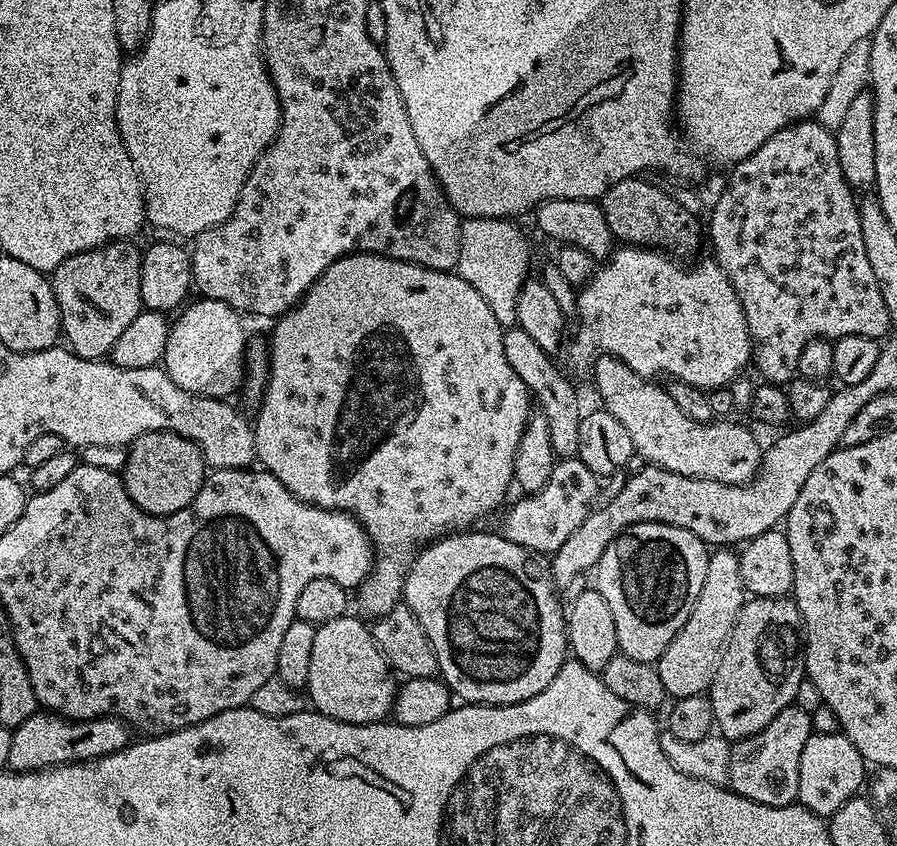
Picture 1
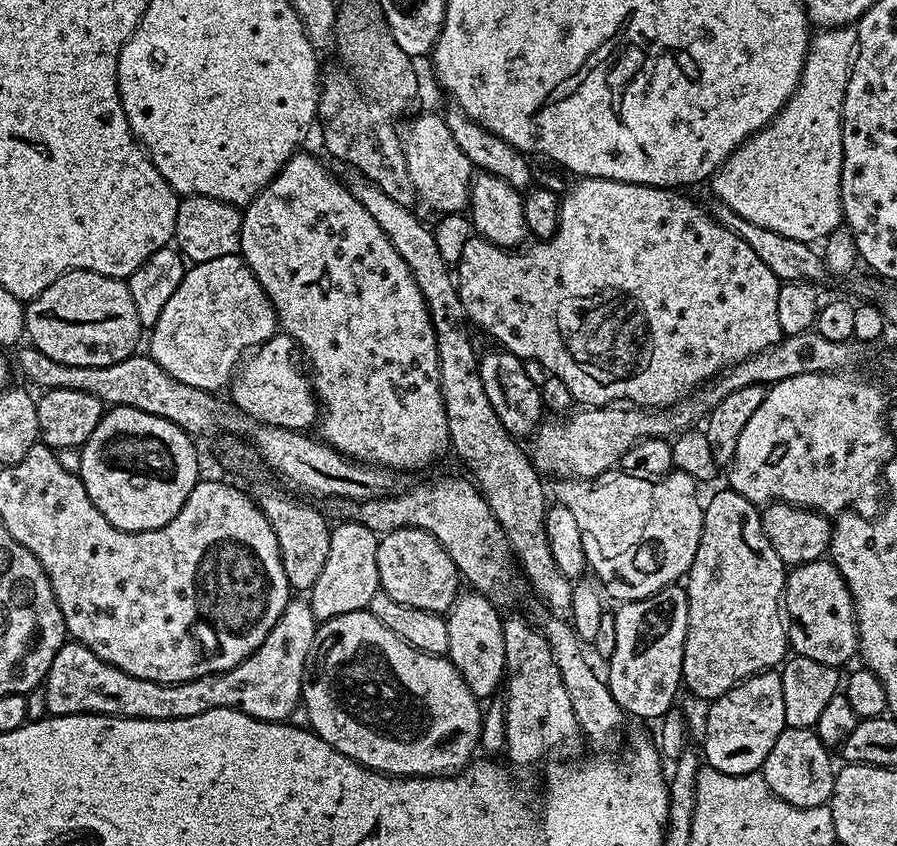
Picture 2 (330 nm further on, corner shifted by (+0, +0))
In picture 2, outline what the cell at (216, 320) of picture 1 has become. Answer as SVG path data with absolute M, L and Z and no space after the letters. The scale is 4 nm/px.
M283 334L269 338L237 367L230 381L230 399L257 424L308 430L318 420L318 401L309 373L302 367L301 353Z

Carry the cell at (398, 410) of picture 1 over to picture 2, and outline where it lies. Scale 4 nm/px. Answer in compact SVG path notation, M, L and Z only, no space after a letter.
M293 155L284 163L280 173L243 209L239 255L248 263L248 269L254 274L254 278L258 278L262 290L270 298L283 335L296 343L310 369L312 386L322 409L318 416L319 439L331 448L337 448L349 460L361 460L363 464L379 464L382 468L393 470L424 468L427 464L434 463L444 451L449 451L446 410L440 393L436 331L432 329L432 319L422 298L422 290L418 290L418 282L414 282L406 262L402 262L402 254L394 250L390 238L386 238L378 222L370 218L366 206L362 206L362 202L354 198L351 190L343 188L334 177L328 176L327 170L314 157Z

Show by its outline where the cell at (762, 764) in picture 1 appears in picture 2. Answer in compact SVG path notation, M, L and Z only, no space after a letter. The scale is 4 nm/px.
M785 726L778 734L778 742L766 754L762 775L766 786L778 798L794 806L822 806L832 799L837 769L832 768L828 757L829 749L820 740L820 735L811 728L790 728Z

